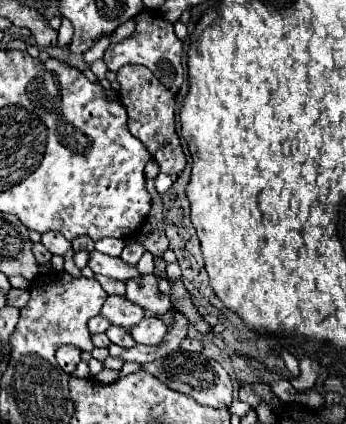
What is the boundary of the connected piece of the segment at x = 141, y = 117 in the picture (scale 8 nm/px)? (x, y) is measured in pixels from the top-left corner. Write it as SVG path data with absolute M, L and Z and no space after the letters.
M139 65L121 67L117 71L117 81L121 85L119 99L123 101L127 115L129 115L127 127L139 141L143 141L143 145L147 147L149 155L159 165L159 169L171 177L177 177L185 169L187 159L183 155L181 141L175 133L175 113L173 113L175 97L173 97L173 93L167 91L147 67L139 67Z

